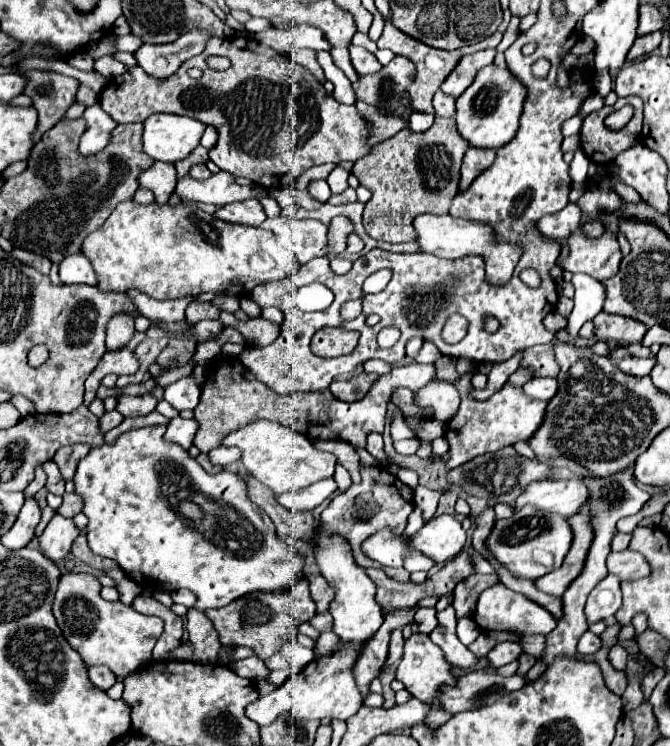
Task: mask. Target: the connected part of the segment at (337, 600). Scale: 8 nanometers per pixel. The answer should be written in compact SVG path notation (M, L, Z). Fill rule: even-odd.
M322 530L320 538L316 540L314 556L322 576L336 590L336 596L330 602L330 614L334 618L332 632L338 636L338 646L334 648L332 654L312 660L304 670L288 678L282 686L246 706L246 716L254 720L258 726L268 726L276 720L276 716L281 715L293 717L297 721L322 720L326 716L336 720L348 720L362 706L362 696L354 682L352 666L362 652L362 646L378 632L378 628L384 622L382 608L374 600L376 586L366 576L364 568L360 568L354 562L348 542L338 534L330 536L328 532Z

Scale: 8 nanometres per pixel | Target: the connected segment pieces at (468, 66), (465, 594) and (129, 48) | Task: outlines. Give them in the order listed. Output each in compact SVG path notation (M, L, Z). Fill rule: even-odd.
M482 50L482 52L474 52L474 54L466 54L460 58L460 62L456 64L456 68L452 70L452 74L444 80L444 84L440 86L442 92L458 98L468 86L470 82L474 82L476 74L480 68L484 68L486 64L492 64L496 56L496 50Z
M472 574L470 578L462 580L456 590L454 590L454 610L456 610L456 616L462 618L462 616L470 616L474 612L474 606L476 606L476 600L480 596L482 590L486 590L488 586L494 586L498 582L498 576L496 574Z
M128 34L128 36L116 36L116 48L118 48L118 50L124 50L124 52L132 52L132 54L134 54L142 44L144 44L144 42L138 40L138 38L132 36L132 34Z

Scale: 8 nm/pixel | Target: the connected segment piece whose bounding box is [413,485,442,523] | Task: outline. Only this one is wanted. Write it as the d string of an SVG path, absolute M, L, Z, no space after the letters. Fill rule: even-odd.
M420 485L413 490L414 504L423 510L424 523L435 516L441 494L441 491L432 491Z

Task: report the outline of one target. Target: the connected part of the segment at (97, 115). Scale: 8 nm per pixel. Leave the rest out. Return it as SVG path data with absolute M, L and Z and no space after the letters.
M99 103L88 107L84 111L88 130L80 138L80 152L84 156L100 152L110 142L110 132L114 130L116 122L103 111Z

